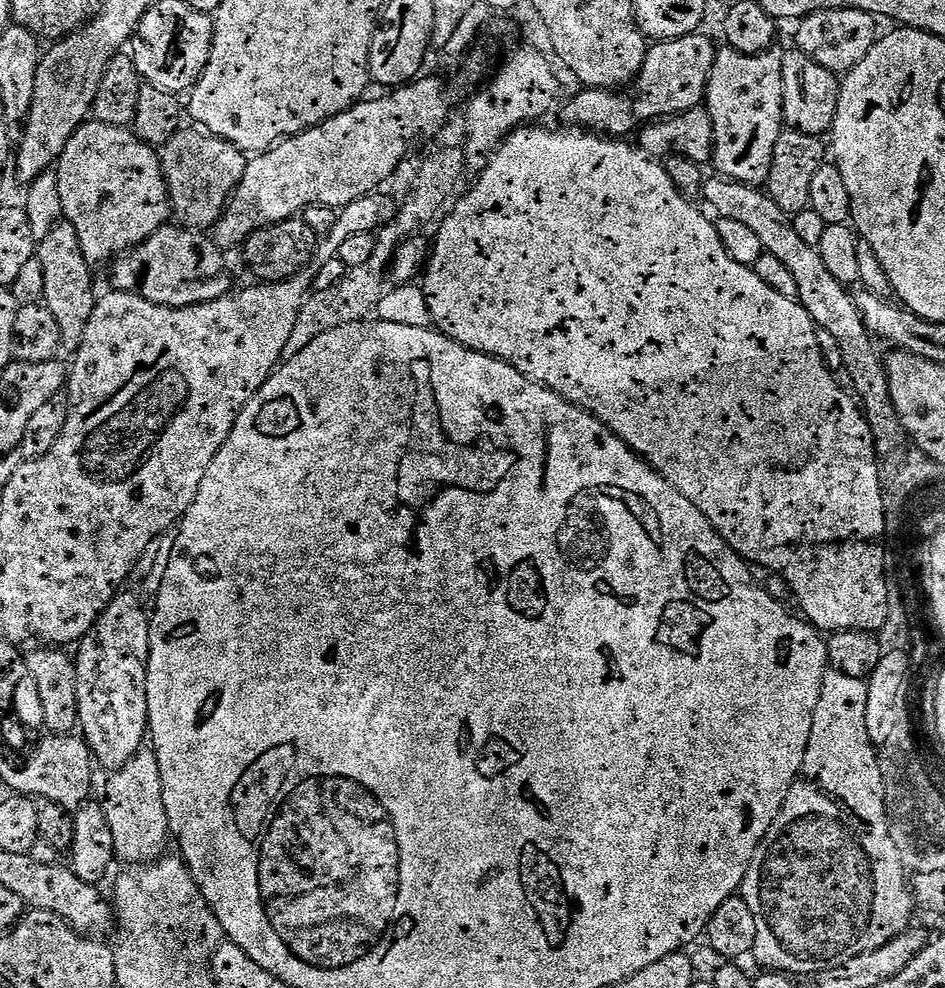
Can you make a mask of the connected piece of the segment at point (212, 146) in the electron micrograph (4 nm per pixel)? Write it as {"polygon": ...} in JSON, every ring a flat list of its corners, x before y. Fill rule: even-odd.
{"polygon":[[181,127,159,149,160,165,168,183,171,211,181,225,197,230,208,230,224,213,228,199,232,197,248,158,230,142,217,136,209,136,199,127]]}

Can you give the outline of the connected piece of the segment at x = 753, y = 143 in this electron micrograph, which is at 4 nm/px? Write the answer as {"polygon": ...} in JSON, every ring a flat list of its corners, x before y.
{"polygon":[[727,46,721,47,714,58,714,66,708,79,706,107,714,126,714,150,711,163,721,177,738,184,767,185,770,166,774,158,774,146,780,133,785,131,782,106,782,55,779,51,759,52,757,56,742,54]]}

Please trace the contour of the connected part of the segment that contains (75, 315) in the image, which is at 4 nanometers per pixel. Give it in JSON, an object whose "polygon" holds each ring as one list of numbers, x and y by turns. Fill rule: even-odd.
{"polygon":[[66,219,56,223,46,238,38,242,36,258,45,273,44,305,57,319,61,347,70,354,75,353,80,348,82,334,98,298,92,284,92,266,82,254,73,224]]}

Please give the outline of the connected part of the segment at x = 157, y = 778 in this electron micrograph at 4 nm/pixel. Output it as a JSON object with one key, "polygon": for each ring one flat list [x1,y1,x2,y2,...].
{"polygon":[[139,751,121,768,97,771,92,778,92,791,109,823,117,861,125,865,151,864,165,855,170,833,166,806,162,802,162,774,152,751]]}

